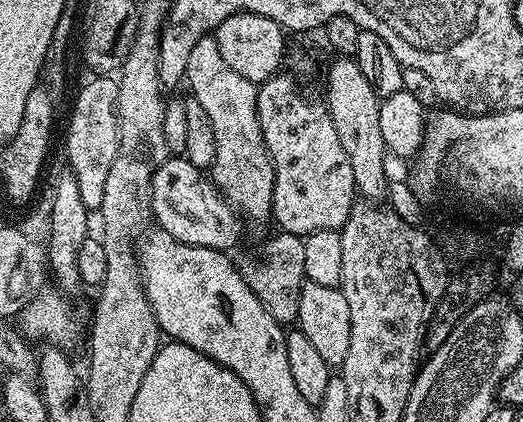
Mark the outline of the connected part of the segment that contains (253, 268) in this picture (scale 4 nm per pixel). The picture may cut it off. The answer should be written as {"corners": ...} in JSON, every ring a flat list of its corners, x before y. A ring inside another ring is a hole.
{"corners":[[279,231,275,235,264,245,258,258,251,255,240,258,237,266,261,305,265,305,269,317,273,317,278,323,291,325,297,320,301,288,306,283,304,238,288,231]]}

